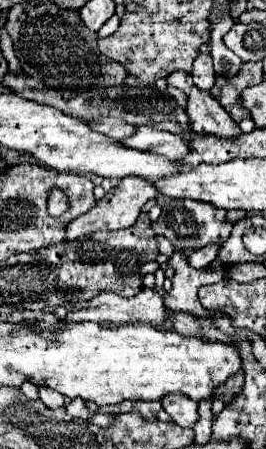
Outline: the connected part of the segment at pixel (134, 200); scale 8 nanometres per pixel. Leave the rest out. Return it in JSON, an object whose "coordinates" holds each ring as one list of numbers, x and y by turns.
{"coordinates":[[122,178,122,184,118,188,112,188,112,190,114,192,108,192,102,200,98,200,92,210,88,210,86,214,78,216,76,220,72,220,68,224,66,240,76,240,80,236,86,236,86,234,92,234,92,232,98,232,98,230,120,230,120,228,128,228,140,216,142,206,150,198,156,198,158,196,158,190,154,190,154,186,150,186,150,182,142,182,142,178]]}

